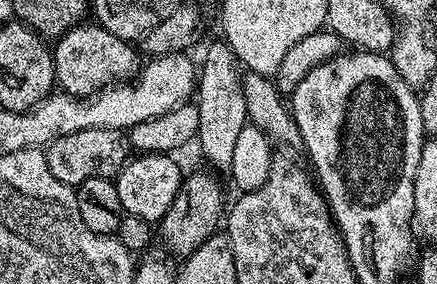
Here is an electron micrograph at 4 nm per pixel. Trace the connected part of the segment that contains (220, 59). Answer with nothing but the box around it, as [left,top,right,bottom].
[197,42,249,170]

